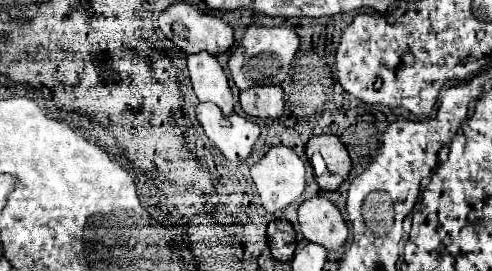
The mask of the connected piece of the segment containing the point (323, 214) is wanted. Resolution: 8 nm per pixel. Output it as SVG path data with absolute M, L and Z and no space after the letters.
M315 196L305 200L299 210L299 226L305 240L319 244L327 250L337 250L345 244L349 228L337 210L327 198Z

